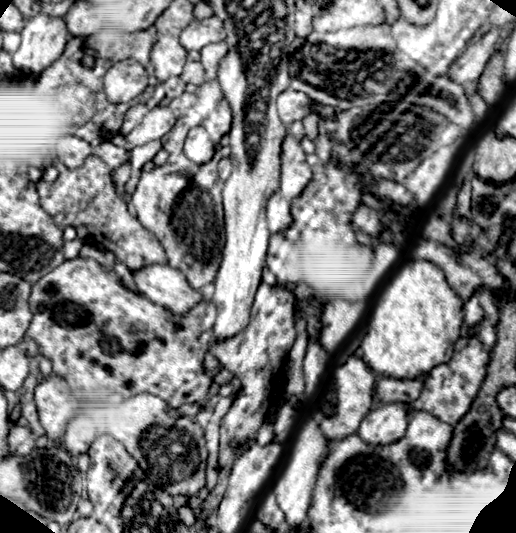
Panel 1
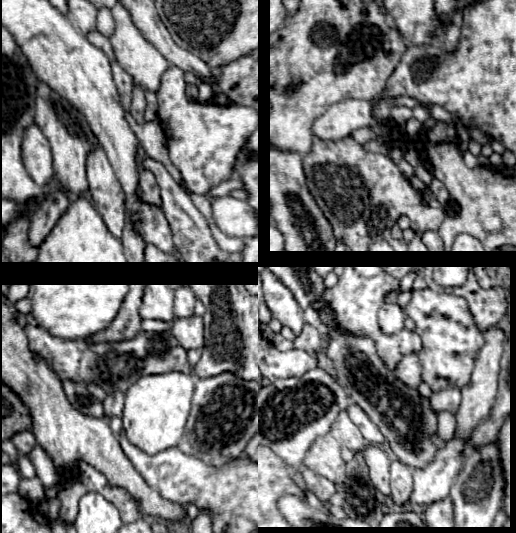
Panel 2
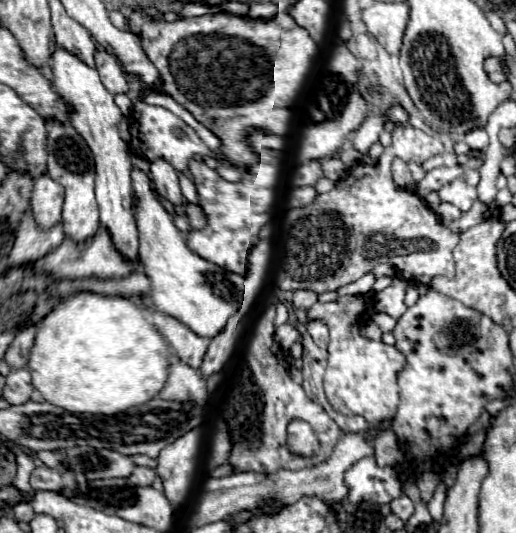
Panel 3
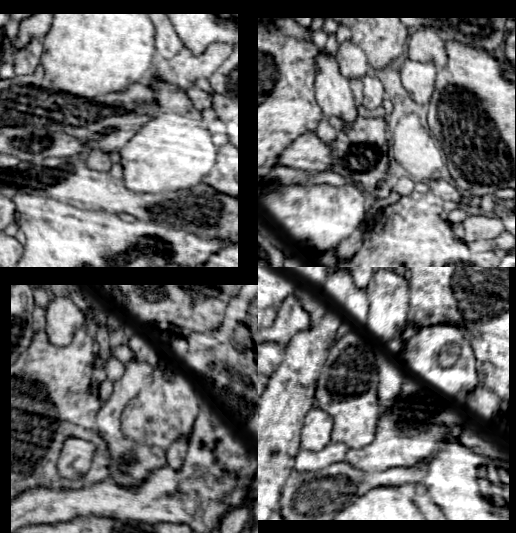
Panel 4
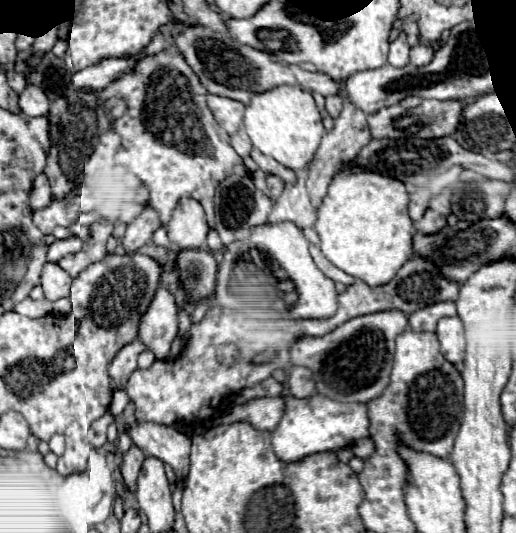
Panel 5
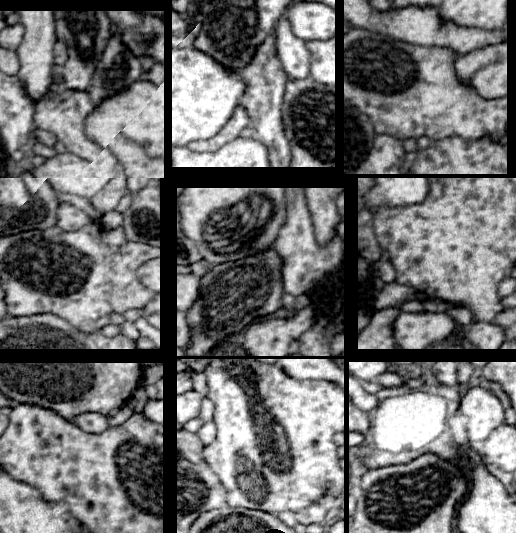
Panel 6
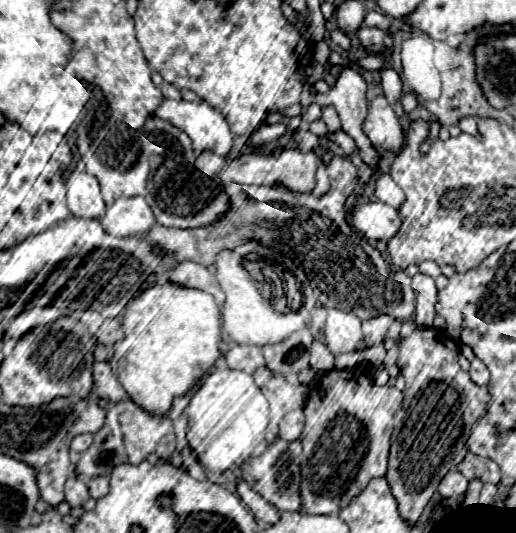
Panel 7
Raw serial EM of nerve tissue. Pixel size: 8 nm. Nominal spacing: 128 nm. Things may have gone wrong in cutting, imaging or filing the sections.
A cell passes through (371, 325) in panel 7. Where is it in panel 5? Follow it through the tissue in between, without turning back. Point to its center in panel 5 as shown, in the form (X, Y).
(139, 231)

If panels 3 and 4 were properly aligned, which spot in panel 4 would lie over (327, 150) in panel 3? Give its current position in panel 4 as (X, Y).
(364, 196)

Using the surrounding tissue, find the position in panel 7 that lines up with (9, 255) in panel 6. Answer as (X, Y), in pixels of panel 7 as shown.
(330, 489)

